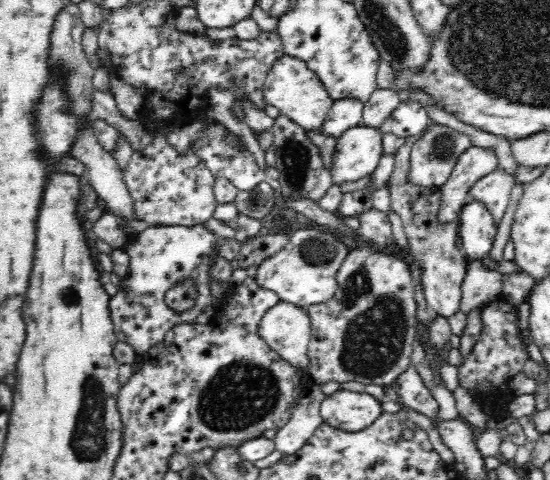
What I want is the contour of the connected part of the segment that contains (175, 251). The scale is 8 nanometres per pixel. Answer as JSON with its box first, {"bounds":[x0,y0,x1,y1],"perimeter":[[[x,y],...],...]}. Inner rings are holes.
{"bounds":[108,224,243,355],"perimeter":[[[203,224],[185,227],[185,226],[151,226],[144,231],[133,233],[123,238],[121,250],[126,253],[129,258],[127,272],[120,277],[121,285],[118,287],[117,293],[111,296],[108,301],[109,315],[113,323],[113,330],[117,336],[118,342],[129,343],[133,346],[137,355],[145,355],[149,349],[155,347],[157,342],[161,342],[165,333],[183,323],[196,323],[197,317],[207,309],[207,305],[211,305],[213,295],[211,295],[211,269],[215,265],[217,259],[225,259],[225,261],[235,261],[241,255],[243,242],[239,243],[237,239],[231,237],[217,237],[217,233],[213,233],[211,229],[207,229]],[[183,278],[193,278],[197,282],[199,288],[199,297],[197,297],[197,305],[191,307],[185,313],[175,313],[166,306],[164,295],[174,283]]]}

